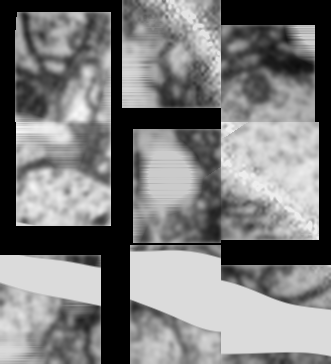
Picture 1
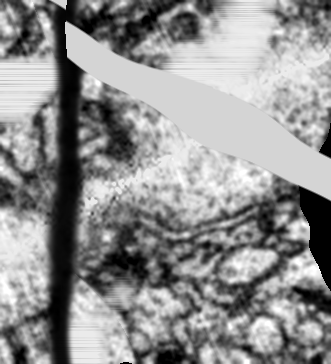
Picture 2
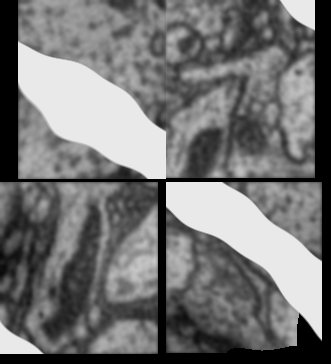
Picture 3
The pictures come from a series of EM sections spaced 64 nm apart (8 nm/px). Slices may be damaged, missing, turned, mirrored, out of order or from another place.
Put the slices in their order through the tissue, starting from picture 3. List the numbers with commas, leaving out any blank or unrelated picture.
3, 1, 2

